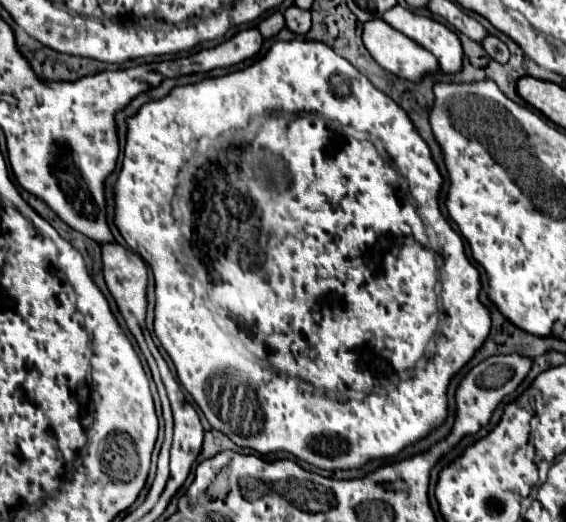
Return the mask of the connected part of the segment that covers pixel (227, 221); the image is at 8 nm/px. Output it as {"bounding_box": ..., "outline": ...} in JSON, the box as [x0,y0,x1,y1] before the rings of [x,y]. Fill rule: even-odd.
{"bounding_box":[114,39,492,471],"outline":[[[294,39],[294,41],[276,41],[276,43],[274,43],[274,45],[272,45],[272,47],[270,47],[270,51],[268,51],[268,53],[266,53],[266,55],[264,55],[264,57],[262,57],[262,59],[258,59],[258,61],[254,61],[254,63],[252,63],[252,65],[250,65],[250,67],[246,67],[246,69],[242,69],[242,71],[234,71],[234,73],[228,73],[228,75],[222,75],[222,77],[208,77],[208,79],[202,79],[202,81],[198,81],[198,83],[192,83],[192,85],[178,85],[178,87],[174,87],[174,89],[172,89],[172,91],[170,91],[170,93],[168,93],[168,95],[166,95],[166,97],[162,97],[162,99],[158,99],[158,101],[150,101],[150,103],[146,103],[146,105],[142,105],[142,107],[140,107],[140,111],[138,111],[138,113],[136,113],[136,115],[132,115],[132,117],[128,117],[128,119],[126,119],[126,127],[128,127],[128,131],[126,131],[126,147],[124,147],[124,167],[122,167],[122,171],[120,171],[120,175],[118,175],[118,179],[116,179],[116,183],[114,183],[114,203],[116,203],[116,207],[114,207],[114,225],[116,225],[116,227],[118,227],[118,231],[120,231],[120,235],[122,235],[122,237],[124,237],[124,241],[126,241],[126,243],[128,243],[128,247],[130,247],[130,249],[132,249],[132,251],[136,251],[136,253],[138,253],[138,255],[140,255],[140,257],[142,257],[142,259],[144,259],[144,261],[146,261],[146,263],[148,263],[148,265],[150,265],[150,267],[152,267],[152,273],[154,273],[154,279],[156,279],[156,309],[154,309],[154,315],[156,315],[156,317],[154,317],[154,331],[156,331],[156,337],[158,337],[158,339],[160,339],[160,343],[162,343],[162,347],[164,347],[164,349],[166,349],[166,353],[168,353],[168,355],[170,355],[170,359],[172,359],[172,361],[174,361],[174,365],[176,365],[176,373],[178,373],[178,381],[180,381],[180,385],[182,385],[182,387],[184,387],[184,389],[186,389],[186,391],[188,391],[188,393],[190,393],[190,395],[192,395],[192,399],[194,399],[194,401],[196,401],[196,405],[198,405],[198,407],[200,407],[200,409],[202,409],[202,411],[204,411],[204,415],[206,415],[206,419],[208,419],[208,423],[210,423],[210,425],[212,425],[212,427],[214,427],[214,429],[216,429],[216,431],[220,431],[220,433],[224,433],[224,435],[226,435],[226,437],[230,437],[230,439],[232,439],[232,441],[234,441],[234,443],[236,443],[236,445],[238,445],[238,447],[250,447],[250,449],[254,449],[254,451],[258,451],[258,453],[260,453],[260,455],[268,455],[268,453],[278,453],[278,451],[284,451],[284,453],[290,453],[290,455],[294,455],[294,457],[296,457],[296,459],[300,459],[300,461],[306,461],[306,463],[310,463],[310,465],[314,465],[314,467],[318,467],[318,469],[326,469],[326,471],[336,471],[336,469],[360,469],[360,467],[362,467],[362,465],[366,465],[366,463],[368,463],[368,461],[376,461],[376,459],[384,459],[384,457],[394,457],[394,455],[398,455],[398,453],[400,453],[400,451],[404,451],[404,449],[406,449],[406,447],[408,447],[408,445],[412,445],[412,443],[418,443],[418,441],[420,441],[420,439],[424,439],[424,437],[428,437],[428,435],[430,435],[430,433],[432,433],[432,431],[434,431],[434,429],[438,429],[438,427],[440,427],[440,425],[444,425],[444,421],[446,421],[446,417],[448,417],[448,385],[450,385],[450,379],[452,379],[452,377],[454,377],[454,375],[456,375],[456,373],[458,373],[458,371],[460,371],[460,369],[462,369],[462,367],[464,367],[464,365],[466,365],[466,363],[468,363],[468,361],[470,361],[470,359],[472,359],[472,357],[474,357],[474,353],[476,353],[476,351],[478,351],[478,347],[482,347],[482,343],[484,343],[484,341],[486,341],[486,339],[488,339],[488,335],[490,335],[490,327],[492,327],[492,319],[490,319],[490,311],[488,311],[488,309],[486,309],[486,307],[484,307],[484,305],[482,305],[482,301],[480,301],[480,289],[482,289],[482,283],[480,283],[480,273],[478,273],[478,269],[476,269],[476,267],[474,267],[474,265],[472,265],[472,263],[470,263],[470,259],[468,259],[468,257],[466,257],[466,253],[464,253],[464,241],[462,241],[462,239],[460,239],[460,235],[458,235],[458,233],[456,233],[456,231],[454,231],[454,229],[452,229],[452,227],[450,227],[450,223],[448,223],[448,221],[446,221],[446,217],[444,217],[444,215],[442,215],[442,213],[440,213],[440,189],[442,189],[442,183],[444,183],[444,179],[442,179],[442,175],[440,175],[440,171],[438,171],[438,165],[436,165],[436,161],[434,161],[434,157],[432,157],[432,153],[430,153],[430,149],[428,149],[428,145],[426,145],[426,141],[424,141],[424,139],[420,139],[420,137],[418,137],[418,131],[416,131],[416,127],[414,127],[414,125],[412,125],[412,123],[410,123],[410,117],[408,117],[408,115],[406,115],[406,111],[402,111],[402,107],[398,107],[398,103],[394,103],[394,99],[390,99],[390,97],[388,97],[388,95],[382,95],[382,91],[378,91],[378,89],[376,89],[376,87],[374,87],[374,85],[372,85],[372,83],[370,83],[370,81],[368,81],[368,79],[366,79],[366,75],[362,75],[362,73],[360,73],[360,71],[358,71],[358,69],[354,69],[354,67],[352,67],[352,63],[350,63],[350,61],[348,61],[348,59],[344,59],[344,57],[340,57],[340,55],[336,55],[336,53],[334,53],[334,51],[332,51],[332,49],[330,49],[330,47],[328,47],[328,45],[326,45],[326,43],[322,43],[322,41],[308,41],[308,39]],[[308,113],[322,113],[322,115],[326,115],[326,117],[328,117],[328,119],[336,119],[336,117],[338,117],[338,121],[340,121],[340,123],[342,123],[342,125],[352,125],[352,127],[354,127],[354,129],[360,129],[360,131],[368,131],[368,133],[372,133],[372,135],[376,135],[376,137],[380,137],[380,139],[382,139],[382,143],[384,143],[384,149],[386,149],[386,151],[388,151],[388,153],[390,153],[390,157],[382,157],[382,155],[380,155],[380,153],[378,153],[378,149],[376,149],[376,147],[374,147],[374,143],[372,143],[372,141],[368,141],[368,139],[366,139],[366,141],[358,141],[358,139],[354,139],[354,137],[350,137],[350,139],[346,139],[346,141],[344,141],[344,147],[342,147],[342,150],[341,150],[341,151],[340,151],[340,152],[339,152],[339,153],[338,153],[338,149],[334,149],[334,145],[332,145],[332,141],[330,141],[330,139],[328,139],[328,129],[326,129],[326,119],[324,119],[324,117],[318,117],[318,115],[308,115]],[[246,130],[248,130],[248,132],[249,132],[249,130],[252,130],[252,137],[251,137],[251,135],[250,135],[250,133],[248,133],[248,137],[246,137],[246,135],[240,135],[240,140],[241,140],[241,138],[243,138],[243,136],[244,136],[244,137],[245,137],[245,139],[256,139],[256,138],[257,138],[257,137],[258,137],[258,147],[236,147],[236,149],[230,149],[230,147],[231,147],[231,143],[230,143],[230,145],[226,145],[226,146],[225,146],[225,145],[223,145],[223,144],[222,144],[222,145],[220,145],[220,143],[219,143],[219,137],[220,137],[220,138],[221,138],[221,140],[222,140],[222,141],[223,141],[223,139],[224,139],[224,141],[225,141],[225,140],[227,140],[227,139],[226,139],[226,138],[228,138],[228,136],[230,136],[230,141],[231,141],[231,135],[232,135],[232,136],[234,136],[234,137],[233,137],[233,138],[234,138],[234,139],[235,139],[235,140],[236,140],[236,136],[237,136],[237,134],[238,134],[238,133],[239,133],[239,132],[242,132],[242,131],[246,131]],[[286,143],[290,143],[290,179],[280,179],[280,177],[282,177],[282,175],[286,175],[286,167],[282,167],[282,151],[286,151]],[[310,147],[312,147],[312,151],[314,151],[314,149],[316,149],[316,151],[318,151],[318,155],[292,155],[292,151],[294,151],[294,153],[306,153],[306,151],[310,151]],[[398,171],[400,171],[400,173],[402,173],[402,175],[404,175],[404,177],[406,177],[406,179],[408,179],[408,183],[410,183],[410,193],[412,193],[412,197],[414,197],[414,199],[416,199],[416,201],[418,201],[418,205],[420,205],[420,209],[418,209],[418,211],[416,211],[416,207],[414,207],[414,205],[412,205],[412,203],[410,203],[410,201],[408,201],[408,199],[406,199],[406,195],[404,195],[404,193],[402,193],[402,191],[400,191],[400,189],[398,189],[398,179],[400,179],[400,173],[398,173]],[[420,217],[422,217],[422,219],[424,219],[424,221],[426,221],[426,223],[428,223],[428,225],[432,225],[432,227],[434,227],[434,231],[436,231],[436,233],[438,233],[438,237],[440,237],[440,245],[442,245],[442,249],[444,249],[444,267],[442,267],[442,271],[438,271],[438,265],[436,265],[436,261],[434,261],[434,255],[432,255],[432,251],[430,251],[430,249],[426,249],[426,247],[424,247],[424,245],[422,245],[422,241],[420,241],[420,237],[426,237],[426,227],[424,227],[424,223],[422,223],[422,219],[420,219]],[[440,279],[442,279],[442,301],[444,301],[444,307],[446,307],[446,311],[448,311],[448,323],[446,323],[446,325],[444,325],[444,327],[442,327],[442,341],[440,341],[440,343],[438,343],[438,355],[436,355],[436,357],[432,357],[432,361],[430,361],[430,365],[428,365],[428,369],[416,369],[416,365],[418,365],[418,361],[420,361],[420,359],[424,359],[424,357],[426,357],[426,353],[428,353],[428,343],[430,343],[430,341],[432,341],[432,339],[434,339],[434,335],[436,335],[436,333],[438,333],[438,323],[440,323],[440,317],[438,317],[438,313],[440,313],[440,311],[438,311],[438,301],[436,301],[436,293],[434,293],[434,287],[436,287],[436,283],[438,283],[438,281],[440,281]],[[211,285],[212,285],[212,293],[210,293],[210,295],[208,295],[208,296],[207,296],[207,291],[208,291],[208,287],[210,287],[210,286],[211,286]],[[245,345],[246,345],[246,347],[248,347],[248,351],[250,351],[250,353],[252,353],[252,355],[254,355],[254,357],[258,357],[258,359],[264,359],[264,361],[266,361],[266,362],[265,362],[265,364],[263,364],[263,365],[262,365],[262,364],[260,364],[260,363],[250,363],[250,362],[249,362],[249,361],[248,361],[248,360],[249,360],[249,355],[248,355],[248,351],[247,351],[247,349],[246,349],[246,347],[245,347]],[[356,345],[366,345],[366,347],[370,347],[370,351],[374,351],[374,353],[380,353],[380,357],[384,357],[384,359],[388,359],[388,363],[390,363],[390,365],[392,365],[392,367],[394,367],[394,371],[398,371],[398,373],[404,373],[404,371],[414,371],[414,369],[416,369],[416,375],[414,375],[414,377],[412,377],[412,379],[410,379],[410,381],[400,381],[400,383],[398,383],[398,387],[394,387],[394,389],[390,389],[390,391],[386,391],[386,393],[384,393],[384,395],[378,395],[378,393],[370,393],[370,395],[366,395],[366,397],[364,397],[364,399],[362,399],[362,400],[355,400],[355,399],[348,399],[348,389],[354,389],[354,391],[358,391],[358,393],[364,393],[364,391],[366,391],[366,389],[364,389],[364,381],[368,381],[368,379],[366,379],[366,375],[364,375],[364,373],[366,373],[366,369],[362,369],[362,367],[364,367],[364,365],[358,365],[358,361],[360,361],[360,359],[358,359],[358,357],[356,357]]]}

